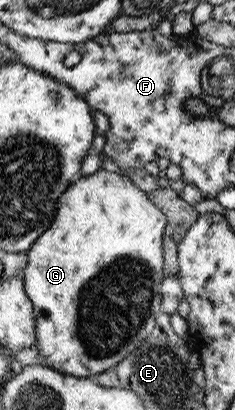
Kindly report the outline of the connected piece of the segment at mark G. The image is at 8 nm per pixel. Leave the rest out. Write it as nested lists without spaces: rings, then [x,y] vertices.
[[[117,168],[99,169],[92,175],[81,176],[76,181],[70,193],[62,195],[57,202],[56,219],[50,227],[42,233],[37,243],[29,249],[29,257],[26,259],[23,273],[25,278],[25,290],[32,299],[34,313],[36,314],[36,349],[44,357],[43,365],[60,373],[72,374],[74,377],[96,377],[96,375],[120,364],[130,352],[133,352],[146,337],[154,330],[154,317],[160,311],[160,283],[164,279],[162,275],[162,235],[165,235],[168,218],[157,204],[149,197],[148,193],[136,187],[126,175],[122,175]]]

